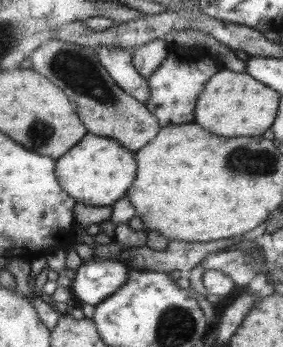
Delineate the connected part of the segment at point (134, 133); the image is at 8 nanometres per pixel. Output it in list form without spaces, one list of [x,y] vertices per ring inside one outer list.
[[[54,38],[38,47],[29,56],[29,59],[33,64],[32,69],[42,74],[42,76],[45,76],[48,80],[51,80],[58,88],[61,88],[66,93],[70,103],[76,106],[76,113],[88,133],[96,134],[96,136],[104,136],[104,138],[112,138],[112,140],[116,140],[120,146],[124,146],[124,148],[134,152],[152,142],[160,133],[161,127],[158,120],[147,110],[144,103],[140,103],[136,98],[130,96],[130,94],[126,94],[126,92],[114,82],[110,73],[99,61],[95,49]]]

